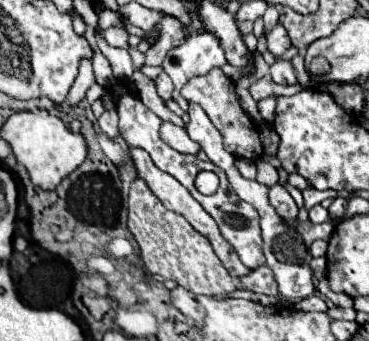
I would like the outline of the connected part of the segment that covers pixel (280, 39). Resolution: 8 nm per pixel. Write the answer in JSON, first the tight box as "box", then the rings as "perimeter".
{"box":[265,23,291,57],"perimeter":[[[277,23],[265,37],[267,37],[267,49],[269,49],[275,57],[283,55],[283,53],[291,47],[289,35],[285,33],[285,27],[283,27],[281,23]]]}

